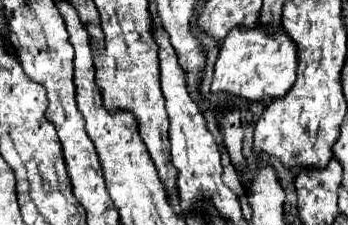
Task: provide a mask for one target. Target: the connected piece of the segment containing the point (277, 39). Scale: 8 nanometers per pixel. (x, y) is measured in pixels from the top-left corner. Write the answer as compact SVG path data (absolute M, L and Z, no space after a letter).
M257 24L255 28L233 28L221 44L219 58L215 62L211 92L225 92L229 96L241 96L247 100L277 98L289 92L297 70L297 46L285 34L283 26L275 32Z

